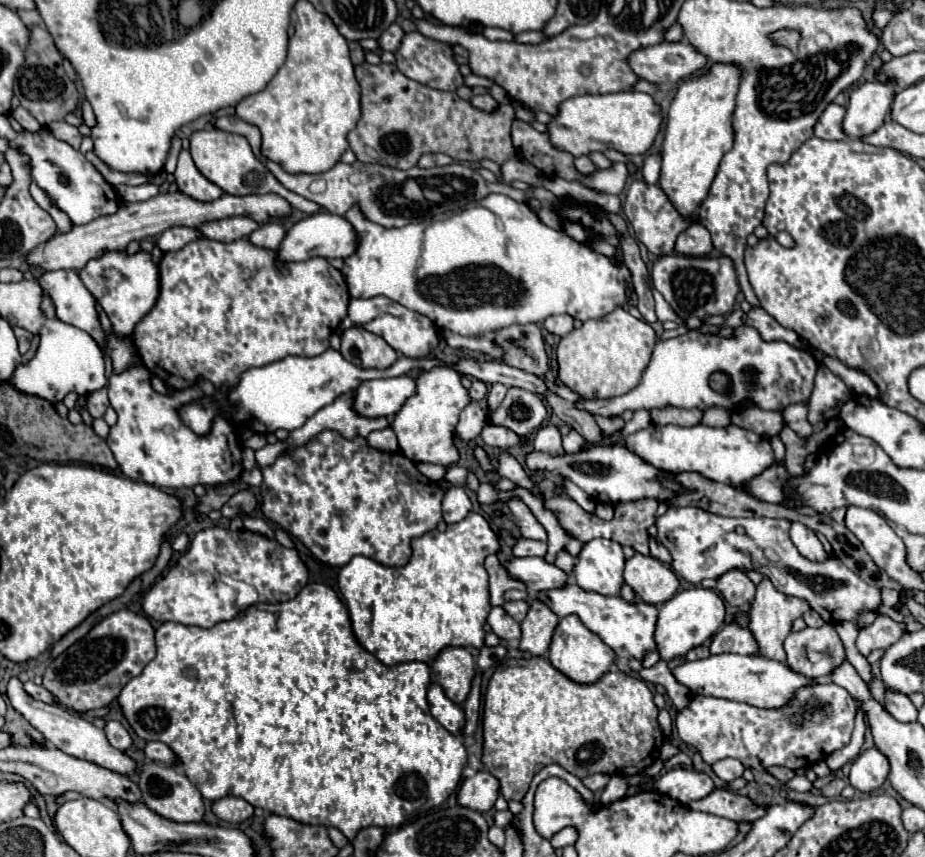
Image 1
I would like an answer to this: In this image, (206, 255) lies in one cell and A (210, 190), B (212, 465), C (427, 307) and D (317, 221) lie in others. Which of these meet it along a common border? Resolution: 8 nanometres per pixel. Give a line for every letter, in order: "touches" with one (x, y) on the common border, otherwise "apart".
A: apart
B: touches (185, 388)
C: touches (346, 283)
D: touches (298, 261)

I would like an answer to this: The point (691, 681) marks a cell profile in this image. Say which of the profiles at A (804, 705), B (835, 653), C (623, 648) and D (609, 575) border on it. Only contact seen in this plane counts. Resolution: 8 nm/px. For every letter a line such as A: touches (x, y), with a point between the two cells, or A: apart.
A: touches (752, 704)
B: touches (798, 672)
C: apart
D: apart

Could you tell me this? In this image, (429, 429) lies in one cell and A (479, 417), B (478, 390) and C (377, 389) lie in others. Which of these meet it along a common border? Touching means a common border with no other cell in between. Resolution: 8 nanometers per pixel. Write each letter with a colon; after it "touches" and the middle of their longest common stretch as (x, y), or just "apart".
A: touches (458, 417)
B: touches (468, 394)
C: touches (407, 399)

